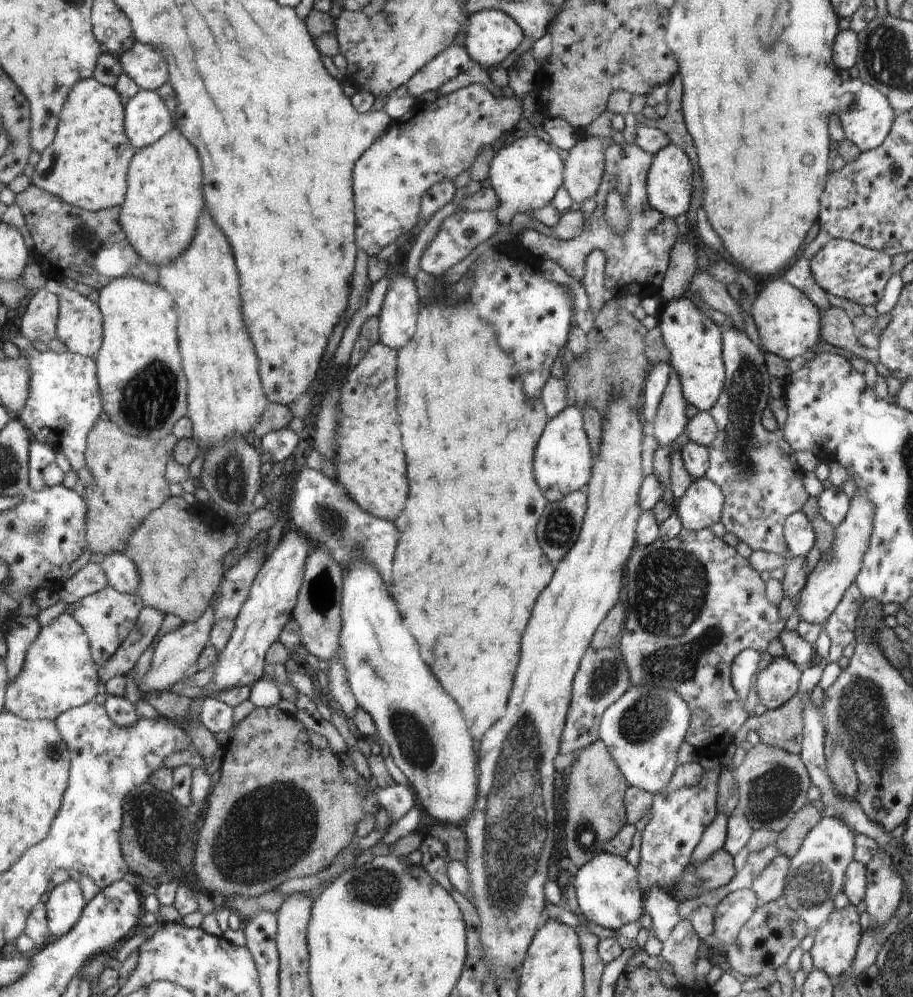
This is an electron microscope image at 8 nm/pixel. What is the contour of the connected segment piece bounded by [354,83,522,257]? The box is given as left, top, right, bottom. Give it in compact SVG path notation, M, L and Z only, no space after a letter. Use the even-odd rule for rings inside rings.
M473 83L440 96L434 102L416 103L402 118L395 120L390 130L370 150L363 152L362 158L355 164L355 212L358 214L355 236L360 250L364 250L372 257L384 246L408 234L416 226L412 224L412 220L418 220L420 198L423 198L435 184L444 180L455 180L461 172L470 169L476 156L479 156L486 146L492 146L502 134L510 133L520 120L520 114L522 114L522 100L515 95L509 92L503 97L494 98L482 85Z

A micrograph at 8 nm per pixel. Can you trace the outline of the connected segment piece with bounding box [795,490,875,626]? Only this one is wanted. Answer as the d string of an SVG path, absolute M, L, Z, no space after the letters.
M856 490L854 497L849 501L850 508L846 518L835 528L832 549L822 556L816 568L809 574L805 588L796 601L795 610L799 615L799 621L824 626L828 616L836 610L848 586L855 582L856 574L862 571L863 557L870 547L871 531L874 527L875 505L864 490Z

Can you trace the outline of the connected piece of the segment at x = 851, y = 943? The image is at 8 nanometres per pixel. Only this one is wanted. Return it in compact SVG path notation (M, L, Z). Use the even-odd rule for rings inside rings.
M849 904L843 909L835 909L830 918L816 930L814 935L814 944L809 951L813 960L813 967L816 970L826 972L830 978L839 978L853 963L858 942L860 942L860 924L858 924L856 908Z

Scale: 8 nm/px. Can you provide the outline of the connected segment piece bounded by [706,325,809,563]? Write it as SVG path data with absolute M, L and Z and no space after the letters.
M726 325L723 335L723 363L726 365L726 383L723 394L709 412L717 426L716 440L707 446L710 450L710 466L706 478L719 485L726 497L723 507L722 524L726 533L736 536L744 542L753 552L766 550L778 557L788 560L794 558L787 546L784 526L796 511L802 511L802 506L808 500L809 494L804 488L803 479L805 470L798 464L796 451L786 441L783 432L768 431L760 424L762 412L768 404L768 386L770 376L764 364L764 352L754 346L754 341L744 330L731 328Z

